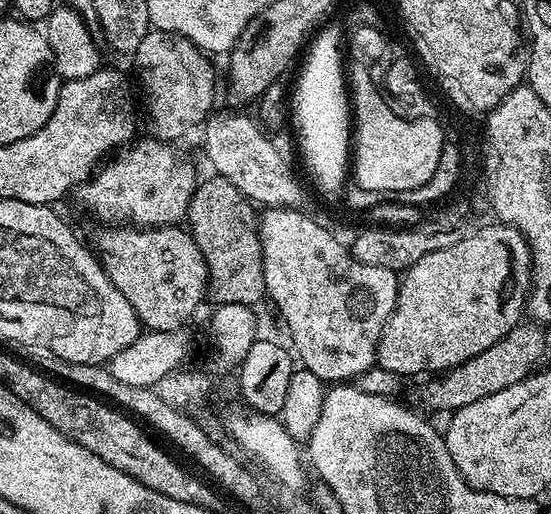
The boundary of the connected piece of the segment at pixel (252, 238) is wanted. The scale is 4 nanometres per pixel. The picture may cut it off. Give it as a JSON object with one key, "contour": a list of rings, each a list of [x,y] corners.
{"contour":[[[216,173],[210,176],[198,182],[185,218],[190,235],[208,265],[208,298],[214,304],[256,306],[266,296],[258,210],[231,181]]]}

